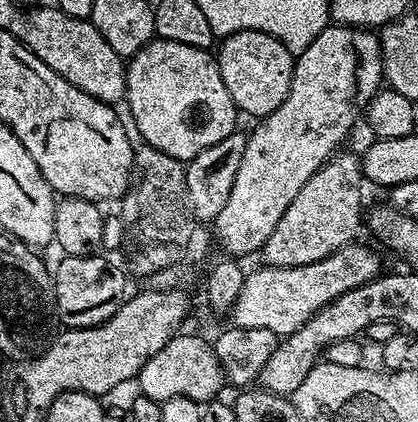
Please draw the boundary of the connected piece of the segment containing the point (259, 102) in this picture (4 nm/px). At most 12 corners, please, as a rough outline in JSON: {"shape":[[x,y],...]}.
{"shape":[[262,31],[223,38],[215,59],[237,110],[269,117],[294,54]]}

